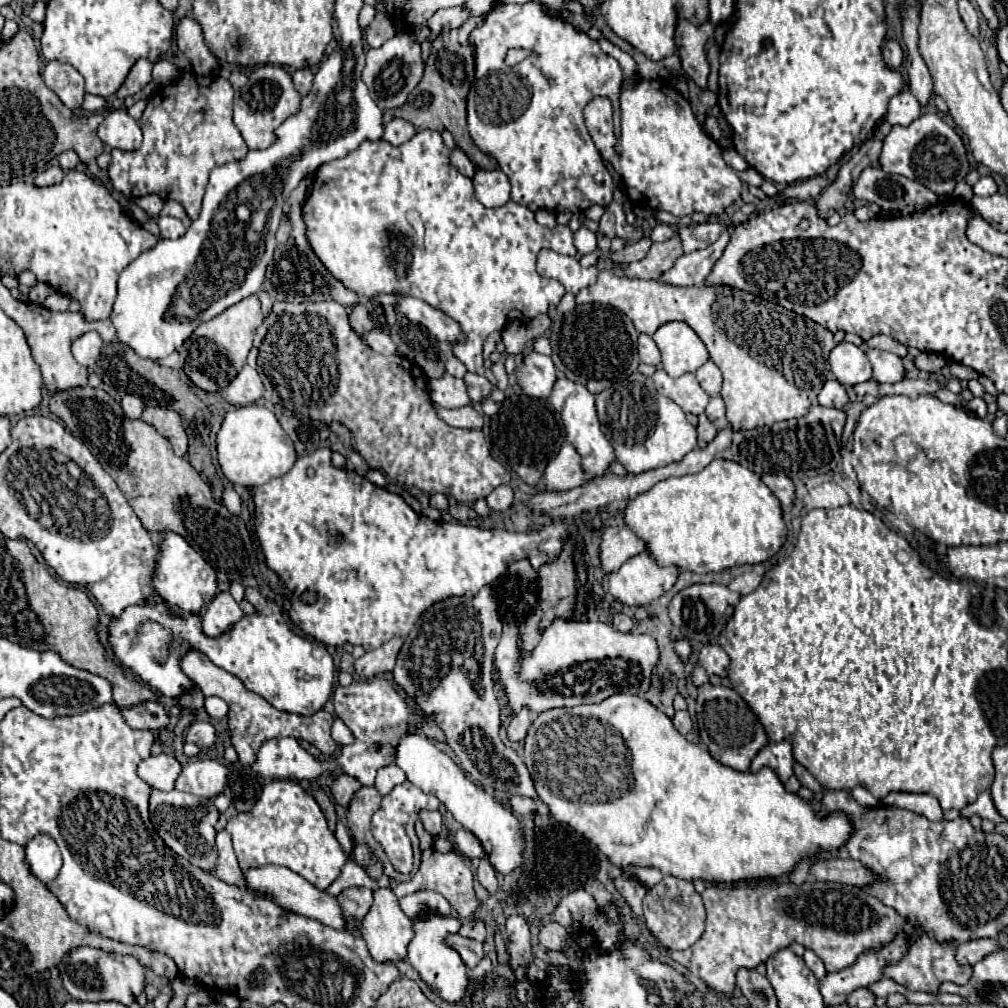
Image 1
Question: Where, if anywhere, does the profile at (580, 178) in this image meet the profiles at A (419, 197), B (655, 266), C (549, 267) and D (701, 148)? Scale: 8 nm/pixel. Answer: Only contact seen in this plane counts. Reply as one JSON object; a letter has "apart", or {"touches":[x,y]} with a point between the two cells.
{"A":{"touches":[522,205]},"B":"apart","C":"apart","D":{"touches":[597,148]}}

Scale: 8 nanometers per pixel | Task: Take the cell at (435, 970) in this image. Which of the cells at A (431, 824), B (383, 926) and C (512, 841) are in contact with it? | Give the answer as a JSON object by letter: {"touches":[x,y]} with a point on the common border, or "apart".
{"A":"apart","B":{"touches":[410,939]},"C":"apart"}

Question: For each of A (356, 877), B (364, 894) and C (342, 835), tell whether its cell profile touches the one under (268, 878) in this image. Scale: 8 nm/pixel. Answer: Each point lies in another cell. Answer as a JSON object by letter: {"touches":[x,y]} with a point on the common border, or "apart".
{"A":{"touches":[329,893]},"B":{"touches":[339,906]},"C":"apart"}

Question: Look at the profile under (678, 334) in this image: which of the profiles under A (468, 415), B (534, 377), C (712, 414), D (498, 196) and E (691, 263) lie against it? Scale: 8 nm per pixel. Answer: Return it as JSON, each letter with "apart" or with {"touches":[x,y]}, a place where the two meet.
{"A":"apart","B":"apart","C":"apart","D":"apart","E":"apart"}

